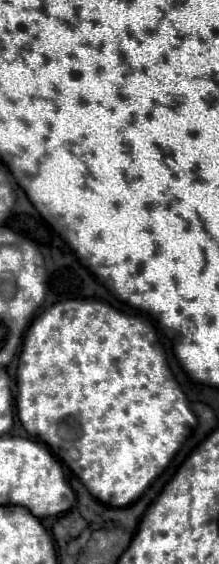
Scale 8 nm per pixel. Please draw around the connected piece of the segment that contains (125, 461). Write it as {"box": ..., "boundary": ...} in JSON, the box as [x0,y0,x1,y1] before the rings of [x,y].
{"box":[17,299,197,508],"boundary":[[[71,299],[53,304],[51,308],[47,308],[27,330],[25,336],[25,344],[19,356],[19,372],[17,372],[17,413],[18,418],[23,424],[23,428],[35,436],[37,430],[37,440],[41,440],[43,444],[47,444],[73,473],[87,486],[87,490],[101,500],[107,506],[113,508],[123,508],[133,504],[137,498],[140,498],[145,491],[160,477],[165,470],[172,466],[175,474],[181,466],[182,459],[178,459],[178,452],[182,446],[197,445],[197,440],[192,440],[193,429],[197,426],[197,417],[190,407],[187,396],[183,394],[181,386],[177,384],[175,376],[171,374],[167,362],[165,362],[165,352],[159,344],[157,338],[157,330],[153,324],[141,320],[139,316],[129,316],[119,310],[115,310],[113,306],[109,306],[107,302],[101,302],[96,299]]]}

